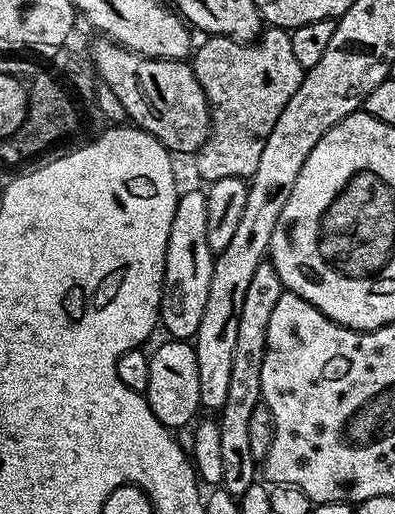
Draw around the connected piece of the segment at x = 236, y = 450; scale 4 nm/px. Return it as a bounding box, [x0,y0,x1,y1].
[217,261,285,498]

